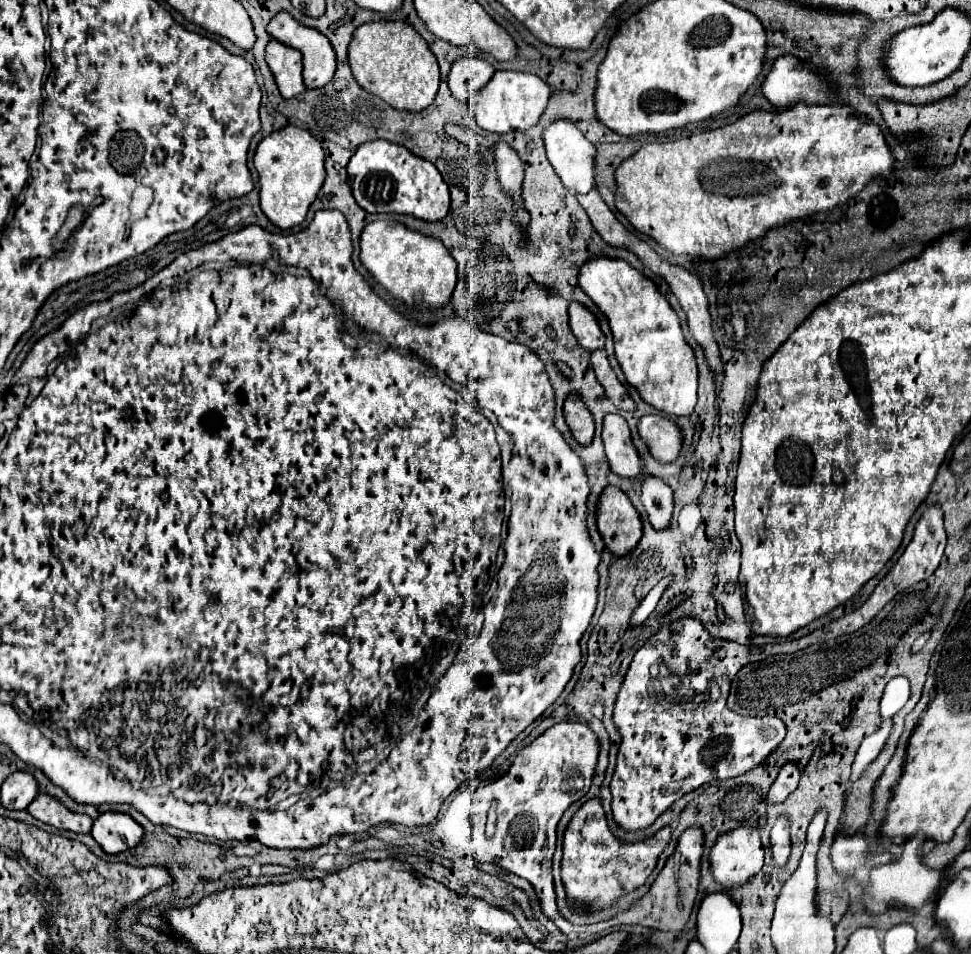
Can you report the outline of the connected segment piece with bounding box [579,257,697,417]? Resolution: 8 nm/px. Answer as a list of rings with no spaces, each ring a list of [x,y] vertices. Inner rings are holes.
[[[605,257],[591,259],[583,265],[579,285],[609,319],[613,341],[615,341],[615,357],[625,373],[627,383],[633,385],[639,391],[641,399],[651,407],[655,407],[657,411],[663,411],[665,415],[673,415],[673,417],[691,415],[697,403],[695,355],[683,337],[677,313],[671,309],[667,299],[659,293],[657,285],[651,279],[647,279],[643,273],[633,269],[629,263],[621,259],[605,259]]]

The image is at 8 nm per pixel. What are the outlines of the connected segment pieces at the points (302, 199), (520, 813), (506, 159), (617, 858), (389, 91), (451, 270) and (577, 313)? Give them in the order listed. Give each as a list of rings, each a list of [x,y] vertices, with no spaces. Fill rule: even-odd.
[[[295,125],[273,131],[259,141],[253,161],[261,183],[261,211],[279,229],[291,229],[305,219],[307,209],[315,201],[325,179],[323,157],[321,143],[309,131]]]
[[[557,723],[551,729],[547,729],[543,735],[539,735],[529,747],[521,749],[515,763],[511,765],[511,769],[497,779],[491,785],[485,785],[481,789],[477,789],[475,799],[489,799],[489,807],[495,805],[495,832],[494,834],[488,833],[487,829],[490,828],[490,811],[487,815],[486,835],[485,837],[485,821],[483,817],[477,817],[477,821],[473,823],[473,839],[471,839],[471,855],[477,861],[485,861],[485,863],[493,863],[509,873],[515,873],[523,879],[527,879],[541,903],[541,909],[545,913],[547,919],[551,919],[561,933],[571,933],[577,931],[579,927],[567,923],[555,905],[555,891],[553,891],[553,877],[551,877],[551,857],[555,853],[555,843],[557,843],[557,823],[561,819],[561,815],[565,813],[565,809],[575,803],[579,797],[583,797],[591,785],[593,779],[593,769],[597,765],[597,737],[595,733],[583,725],[583,723]]]
[[[507,143],[495,145],[493,153],[495,153],[495,161],[497,161],[497,175],[499,175],[501,189],[519,203],[519,191],[521,191],[521,183],[523,183],[523,165],[521,165],[517,153]]]
[[[595,797],[581,805],[581,809],[569,821],[563,835],[563,859],[561,881],[567,893],[569,905],[587,905],[587,911],[599,911],[611,907],[623,895],[639,889],[651,875],[657,857],[669,843],[671,827],[663,827],[655,837],[647,837],[637,843],[619,843],[607,827],[601,801]]]
[[[377,21],[361,25],[349,45],[349,65],[355,81],[371,95],[397,111],[427,109],[439,89],[439,65],[425,39],[403,21]]]
[[[373,221],[359,241],[361,263],[395,299],[419,309],[439,309],[451,301],[457,283],[457,263],[437,239],[415,233],[395,221]]]
[[[571,303],[571,331],[577,337],[579,345],[587,351],[603,349],[605,347],[605,335],[599,327],[597,317],[581,303]]]

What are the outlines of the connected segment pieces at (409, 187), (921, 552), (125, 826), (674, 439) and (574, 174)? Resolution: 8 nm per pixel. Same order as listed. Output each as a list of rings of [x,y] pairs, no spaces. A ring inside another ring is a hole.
[[[389,141],[363,143],[353,153],[347,165],[347,175],[355,201],[367,213],[399,213],[431,223],[445,219],[445,215],[449,213],[449,187],[445,185],[439,171],[435,171],[433,163],[415,157],[401,145]]]
[[[933,505],[933,507],[929,507],[929,509],[921,515],[921,519],[919,519],[917,525],[915,525],[911,543],[905,547],[903,555],[897,559],[897,563],[891,567],[891,571],[877,583],[877,587],[875,587],[875,591],[871,593],[871,597],[869,597],[857,611],[853,611],[853,613],[849,613],[849,615],[837,619],[837,637],[839,637],[839,635],[845,635],[845,633],[851,633],[851,631],[857,631],[857,629],[863,627],[865,623],[869,623],[899,591],[907,589],[907,587],[913,585],[913,583],[919,583],[919,581],[931,577],[933,571],[937,569],[941,557],[943,557],[945,539],[947,539],[947,537],[945,537],[945,529],[943,529],[943,511],[941,511],[939,505]]]
[[[103,813],[93,821],[91,835],[103,847],[105,853],[117,855],[137,847],[145,831],[127,813]]]
[[[645,415],[637,423],[641,441],[649,447],[649,453],[659,463],[671,463],[677,459],[681,449],[679,427],[663,415]]]
[[[557,119],[553,121],[545,131],[543,131],[543,141],[547,149],[547,159],[553,165],[555,173],[563,181],[567,189],[579,195],[587,195],[587,191],[595,189],[595,145],[583,137],[583,133],[567,119]]]

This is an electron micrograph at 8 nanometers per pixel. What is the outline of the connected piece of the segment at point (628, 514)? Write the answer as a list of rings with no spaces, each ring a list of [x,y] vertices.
[[[613,485],[605,487],[597,499],[595,523],[607,549],[617,557],[627,555],[641,539],[639,513],[627,495]]]

